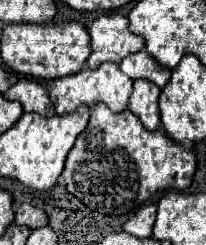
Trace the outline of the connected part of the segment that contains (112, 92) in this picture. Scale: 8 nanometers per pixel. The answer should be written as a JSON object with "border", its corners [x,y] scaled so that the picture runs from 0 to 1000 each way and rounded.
{"border":[[[519,249],[471,282],[413,273],[403,290],[364,298],[364,306],[248,331],[238,396],[248,396],[248,420],[257,420],[277,469],[325,469],[325,461],[364,453],[393,429],[442,437],[442,429],[471,429],[471,420],[510,420],[549,461],[587,461],[626,429],[636,371],[646,371],[646,331],[578,282],[578,265]]]}

